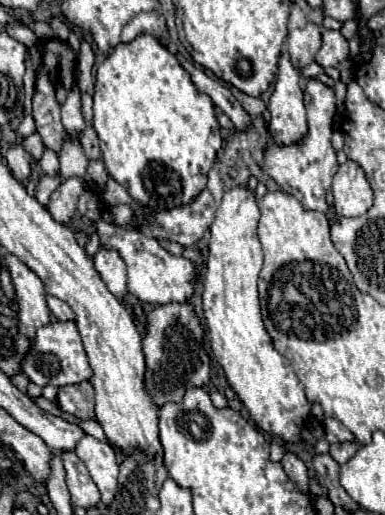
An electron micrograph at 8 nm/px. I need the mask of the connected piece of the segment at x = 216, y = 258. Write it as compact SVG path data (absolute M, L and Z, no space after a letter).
M249 187L225 191L209 229L207 273L201 281L205 325L211 337L211 351L219 365L223 365L231 389L239 395L255 425L285 441L299 441L299 431L309 419L311 403L305 399L303 385L291 363L275 351L261 321L257 297L257 279L263 265L263 251L257 237L259 215L255 193Z

